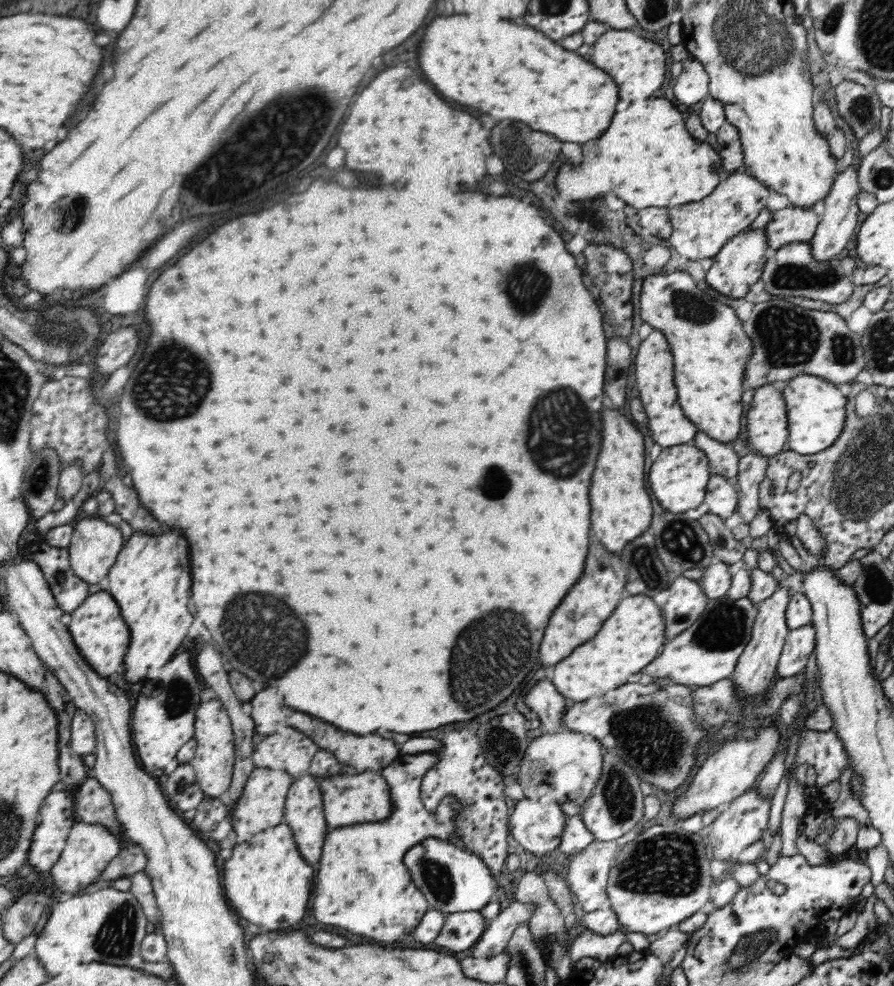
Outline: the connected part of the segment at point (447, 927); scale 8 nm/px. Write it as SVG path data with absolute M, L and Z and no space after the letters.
M480 911L446 913L444 928L440 930L440 936L434 940L434 944L462 952L473 948L485 928L486 922Z

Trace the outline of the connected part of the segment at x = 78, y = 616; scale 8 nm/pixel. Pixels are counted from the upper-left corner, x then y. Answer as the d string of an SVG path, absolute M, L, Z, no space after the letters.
M105 586L94 589L88 598L71 613L72 620L68 629L72 639L80 651L80 655L100 676L112 677L124 672L124 654L130 646L130 629L124 617L120 614L120 607Z

